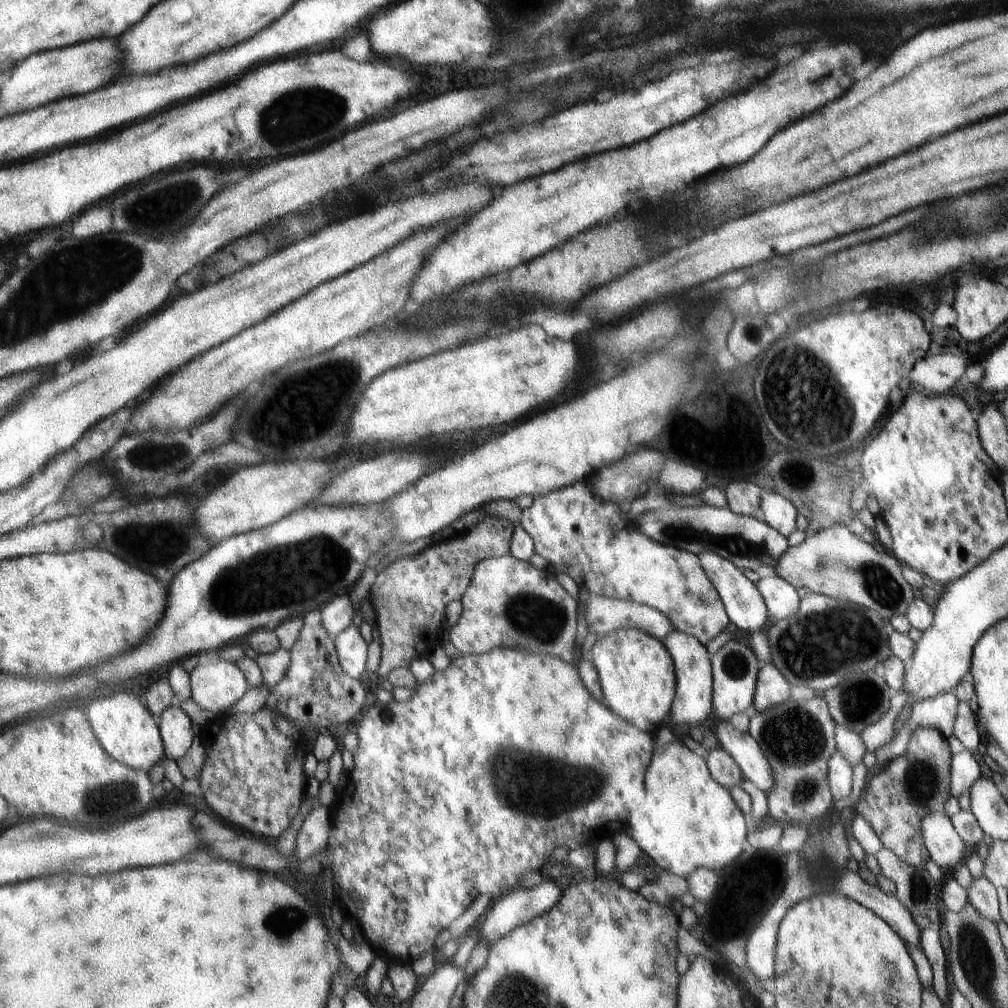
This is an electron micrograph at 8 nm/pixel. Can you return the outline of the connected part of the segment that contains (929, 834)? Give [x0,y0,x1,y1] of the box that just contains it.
[921,813,964,876]

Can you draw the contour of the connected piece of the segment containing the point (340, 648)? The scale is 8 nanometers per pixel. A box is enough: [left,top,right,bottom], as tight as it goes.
[335,625,367,679]

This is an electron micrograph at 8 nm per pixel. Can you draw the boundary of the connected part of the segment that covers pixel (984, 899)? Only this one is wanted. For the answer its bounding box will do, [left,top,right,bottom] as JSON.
[967,876,1001,922]

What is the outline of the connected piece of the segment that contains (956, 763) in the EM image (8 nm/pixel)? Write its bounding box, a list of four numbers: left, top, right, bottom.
[950,749,981,798]

